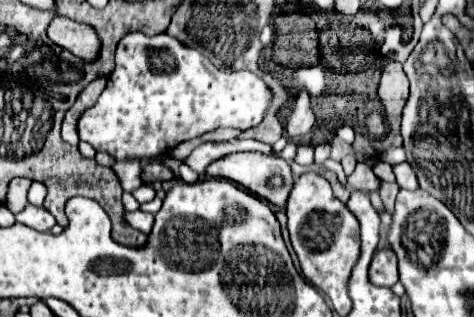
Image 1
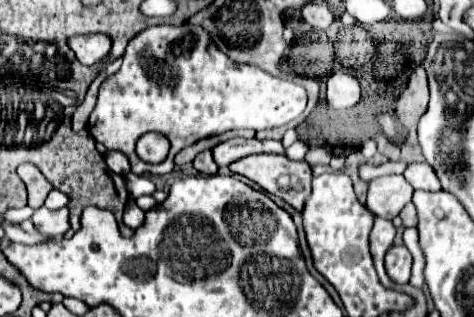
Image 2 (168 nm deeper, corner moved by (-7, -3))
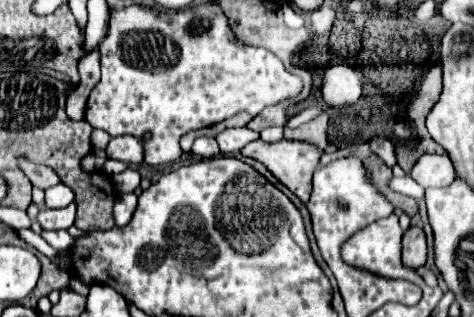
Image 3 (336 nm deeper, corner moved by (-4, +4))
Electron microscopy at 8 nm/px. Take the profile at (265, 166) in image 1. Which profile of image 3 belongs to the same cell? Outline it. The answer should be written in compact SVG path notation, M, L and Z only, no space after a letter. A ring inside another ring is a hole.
M282 138L280 142L264 142L264 140L254 140L248 146L244 146L242 150L244 156L256 158L260 162L266 164L266 168L282 182L286 184L304 204L310 200L310 192L312 192L312 174L320 162L322 150L318 150L318 146L310 144L310 142L302 142L302 140L286 140Z

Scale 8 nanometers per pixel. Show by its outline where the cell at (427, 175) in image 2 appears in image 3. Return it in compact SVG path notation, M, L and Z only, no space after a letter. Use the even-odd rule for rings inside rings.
M424 154L410 176L424 188L444 188L454 182L456 172L448 154Z

